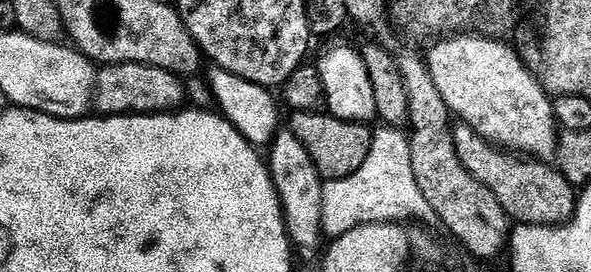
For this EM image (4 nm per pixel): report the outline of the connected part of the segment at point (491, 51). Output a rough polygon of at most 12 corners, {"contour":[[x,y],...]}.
{"contour":[[465,33],[424,57],[459,123],[555,153],[551,95],[513,45]]}

